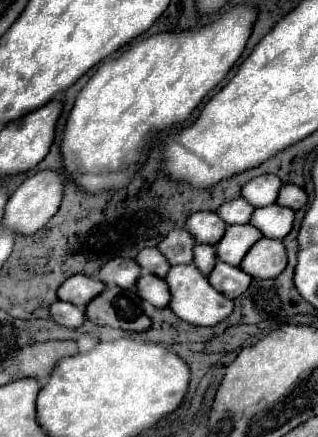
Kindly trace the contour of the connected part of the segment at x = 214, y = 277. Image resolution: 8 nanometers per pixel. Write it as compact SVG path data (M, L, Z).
M218 262L208 280L216 290L226 294L228 298L236 298L246 292L252 278L236 266L226 266L224 262Z

